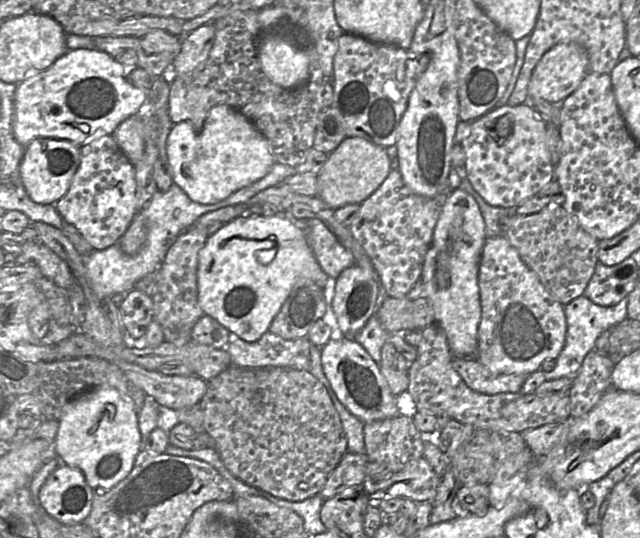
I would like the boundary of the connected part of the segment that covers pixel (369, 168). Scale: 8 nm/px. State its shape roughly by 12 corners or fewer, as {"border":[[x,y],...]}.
{"border":[[346,136],[317,175],[332,209],[363,202],[391,170],[386,148]]}

